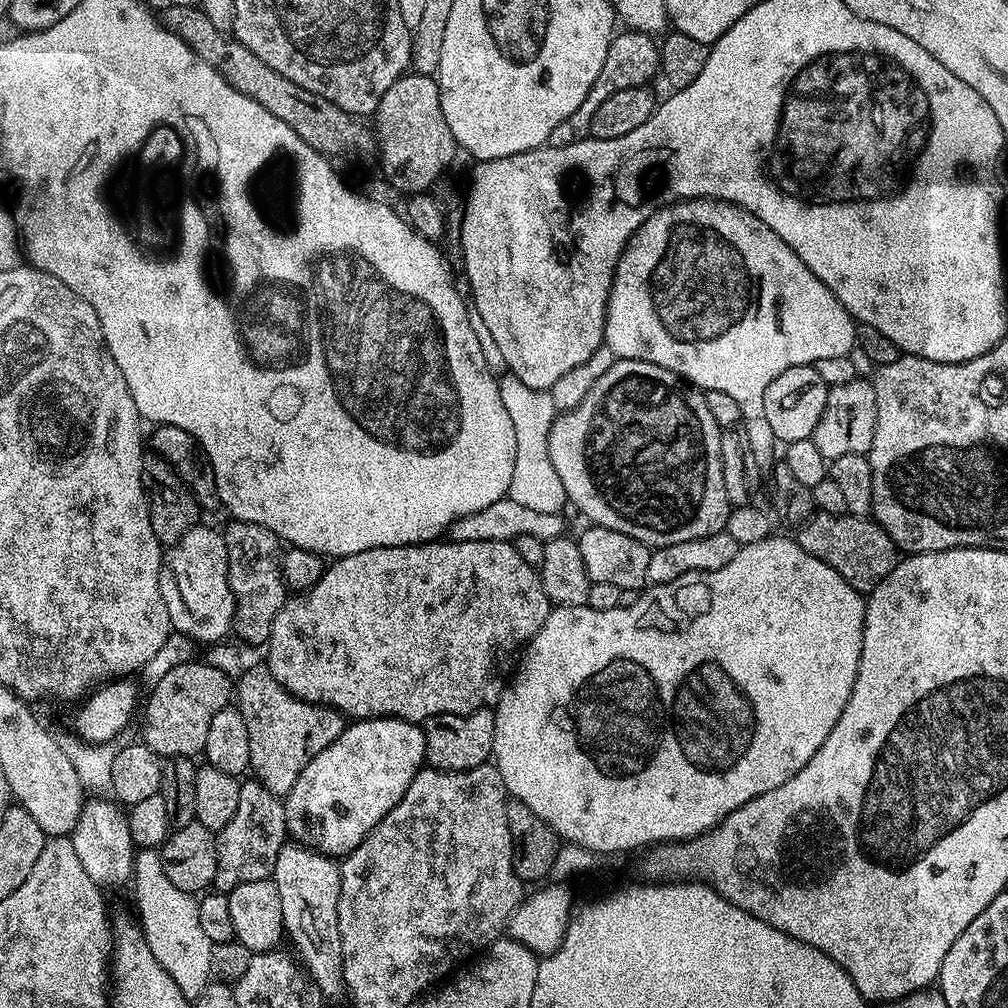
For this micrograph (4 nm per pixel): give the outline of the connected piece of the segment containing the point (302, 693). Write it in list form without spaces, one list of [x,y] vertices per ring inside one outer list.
[[[495,540],[494,542],[466,542],[462,544],[454,544],[451,542],[429,542],[426,544],[403,544],[402,546],[394,546],[393,548],[375,548],[374,550],[362,550],[356,554],[342,556],[333,559],[331,563],[325,567],[322,578],[318,578],[318,582],[306,592],[293,595],[291,598],[285,599],[282,610],[278,610],[278,618],[274,618],[274,630],[270,634],[266,645],[268,651],[268,660],[266,666],[274,674],[274,678],[278,678],[278,682],[290,694],[294,694],[298,698],[302,698],[311,704],[323,704],[325,708],[334,708],[337,712],[345,717],[351,718],[353,721],[358,720],[378,720],[381,718],[391,718],[393,720],[411,720],[413,722],[427,722],[433,716],[468,716],[471,712],[477,712],[479,708],[492,708],[500,700],[506,685],[509,683],[510,677],[518,663],[518,653],[527,645],[529,640],[534,639],[538,634],[538,630],[546,622],[550,611],[550,601],[546,590],[540,581],[540,573],[537,569],[530,566],[530,562],[525,562],[522,554],[518,554],[515,543],[506,540]]]

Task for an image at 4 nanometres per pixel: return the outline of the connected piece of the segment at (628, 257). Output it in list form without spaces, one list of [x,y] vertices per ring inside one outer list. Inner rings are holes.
[[[686,200],[683,202],[672,202],[661,207],[659,212],[651,217],[632,236],[627,248],[616,267],[616,277],[612,280],[612,293],[608,295],[608,318],[604,323],[604,344],[613,352],[613,357],[621,360],[641,360],[650,362],[654,366],[662,366],[670,370],[681,380],[703,390],[722,390],[722,394],[730,394],[734,402],[738,402],[738,410],[742,417],[742,427],[748,433],[748,441],[752,447],[751,459],[768,460],[772,452],[768,444],[777,443],[776,435],[766,430],[764,422],[764,391],[782,374],[782,370],[790,370],[794,366],[810,364],[815,366],[819,360],[824,358],[842,358],[849,355],[856,347],[857,321],[852,319],[847,310],[838,302],[838,298],[825,286],[822,281],[810,271],[806,262],[766,226],[766,222],[754,220],[750,213],[734,204],[725,204],[723,200]]]

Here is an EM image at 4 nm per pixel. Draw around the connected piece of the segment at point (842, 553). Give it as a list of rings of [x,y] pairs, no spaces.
[[[817,511],[809,520],[795,529],[794,538],[806,550],[806,554],[814,554],[826,566],[838,570],[850,586],[861,594],[873,592],[890,574],[890,570],[898,562],[896,543],[886,534],[883,526],[875,519],[863,516],[831,516]]]

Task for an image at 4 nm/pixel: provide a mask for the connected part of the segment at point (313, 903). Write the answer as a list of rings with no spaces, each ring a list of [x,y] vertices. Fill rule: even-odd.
[[[285,842],[278,850],[271,877],[282,898],[282,918],[287,939],[292,939],[303,962],[303,969],[316,982],[324,996],[345,991],[342,934],[338,930],[338,898],[340,897],[340,864],[299,842]]]

